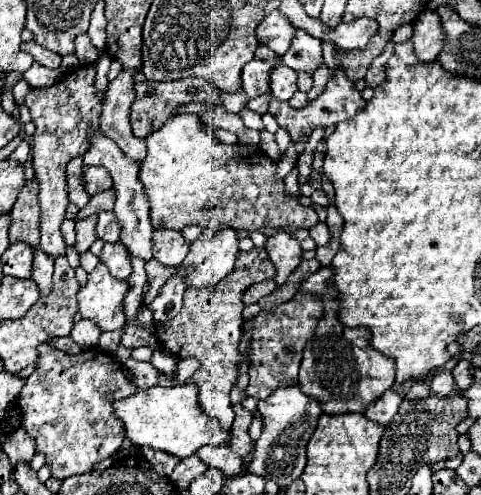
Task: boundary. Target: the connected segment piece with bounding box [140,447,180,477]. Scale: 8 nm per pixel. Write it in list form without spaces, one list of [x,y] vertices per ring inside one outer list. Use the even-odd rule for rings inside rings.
[[[142,447],[140,453],[146,457],[146,461],[154,467],[154,471],[160,475],[160,477],[170,477],[170,473],[174,471],[174,467],[180,463],[178,457],[174,455],[168,455],[164,451],[154,451],[150,447]]]

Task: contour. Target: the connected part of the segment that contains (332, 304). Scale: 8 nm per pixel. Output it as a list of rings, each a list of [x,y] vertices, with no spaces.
[[[332,265],[322,267],[320,271],[302,279],[300,291],[318,293],[322,297],[322,305],[326,309],[324,317],[318,321],[314,337],[304,347],[304,357],[300,363],[300,387],[306,395],[316,397],[328,415],[356,411],[362,413],[366,405],[378,399],[386,389],[394,385],[396,369],[394,359],[380,355],[372,345],[368,345],[368,329],[366,327],[344,327],[336,315],[340,311],[340,303],[336,303],[336,291],[332,291]]]

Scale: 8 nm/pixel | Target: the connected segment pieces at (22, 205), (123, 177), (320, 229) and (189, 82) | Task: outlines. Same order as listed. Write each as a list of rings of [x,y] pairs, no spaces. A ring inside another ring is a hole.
[[[26,181],[16,205],[12,207],[10,243],[28,243],[36,247],[40,243],[40,203],[38,203],[38,181]]]
[[[94,131],[90,133],[92,139],[92,147],[90,151],[84,155],[84,163],[86,165],[102,165],[112,173],[114,179],[114,189],[116,189],[116,205],[114,205],[114,213],[118,217],[118,221],[122,223],[122,235],[120,241],[128,247],[132,257],[140,257],[144,261],[152,259],[152,235],[154,235],[154,227],[152,221],[148,219],[148,199],[144,199],[144,187],[138,179],[138,171],[140,171],[140,163],[128,159],[114,141],[110,141],[102,131]]]
[[[318,223],[310,229],[310,237],[314,239],[314,243],[320,247],[320,245],[326,245],[330,241],[330,231],[328,231],[328,225],[326,223]]]
[[[188,77],[188,79],[176,79],[176,81],[142,81],[136,83],[136,101],[130,107],[130,125],[132,133],[140,139],[144,139],[148,133],[160,129],[168,117],[174,115],[174,109],[182,103],[192,103],[192,101],[204,101],[212,99],[212,83],[200,77]]]

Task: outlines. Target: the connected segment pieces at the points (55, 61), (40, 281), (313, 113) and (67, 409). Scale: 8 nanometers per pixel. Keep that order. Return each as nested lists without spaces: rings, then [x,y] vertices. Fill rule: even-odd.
[[[38,43],[30,49],[30,55],[34,57],[36,63],[40,63],[44,67],[60,67],[60,63],[62,63],[62,57],[60,55],[56,55],[54,51],[48,51],[48,49],[40,47]]]
[[[34,249],[32,279],[38,285],[38,291],[42,297],[46,297],[52,289],[52,273],[54,273],[54,259],[40,249]]]
[[[338,67],[338,75],[332,77],[326,85],[326,91],[314,101],[314,103],[308,103],[308,105],[301,109],[294,109],[288,105],[288,101],[280,101],[280,99],[274,99],[270,97],[270,113],[274,115],[274,119],[278,121],[280,127],[284,127],[290,135],[292,135],[292,141],[298,141],[304,133],[312,133],[318,125],[336,125],[344,119],[350,119],[354,117],[356,113],[360,113],[364,109],[366,101],[360,97],[360,93],[356,91],[354,83],[344,75],[344,71]]]
[[[38,347],[38,369],[26,379],[26,385],[20,393],[18,407],[22,411],[22,427],[36,439],[36,451],[46,453],[46,465],[52,467],[52,477],[66,479],[72,475],[82,475],[100,463],[116,455],[124,441],[124,423],[116,419],[112,411],[112,399],[124,399],[138,391],[136,385],[124,375],[124,367],[106,353],[92,355],[92,351],[82,351],[80,355],[68,355],[54,347]]]

